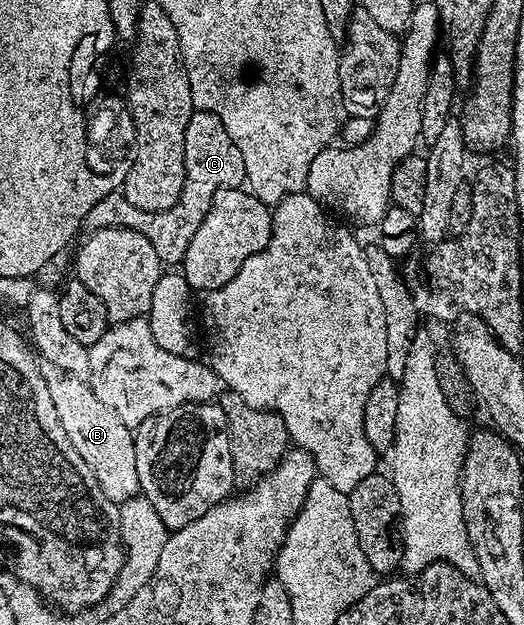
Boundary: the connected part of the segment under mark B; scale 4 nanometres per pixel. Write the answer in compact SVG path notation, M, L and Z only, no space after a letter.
M45 365L42 373L50 390L50 400L54 400L54 408L58 411L58 420L62 424L62 432L70 440L74 452L82 456L86 468L98 480L98 488L111 502L122 503L127 498L140 494L138 484L138 468L134 460L134 444L136 439L133 431L98 396L94 396L91 386L83 377L67 374L58 367Z

